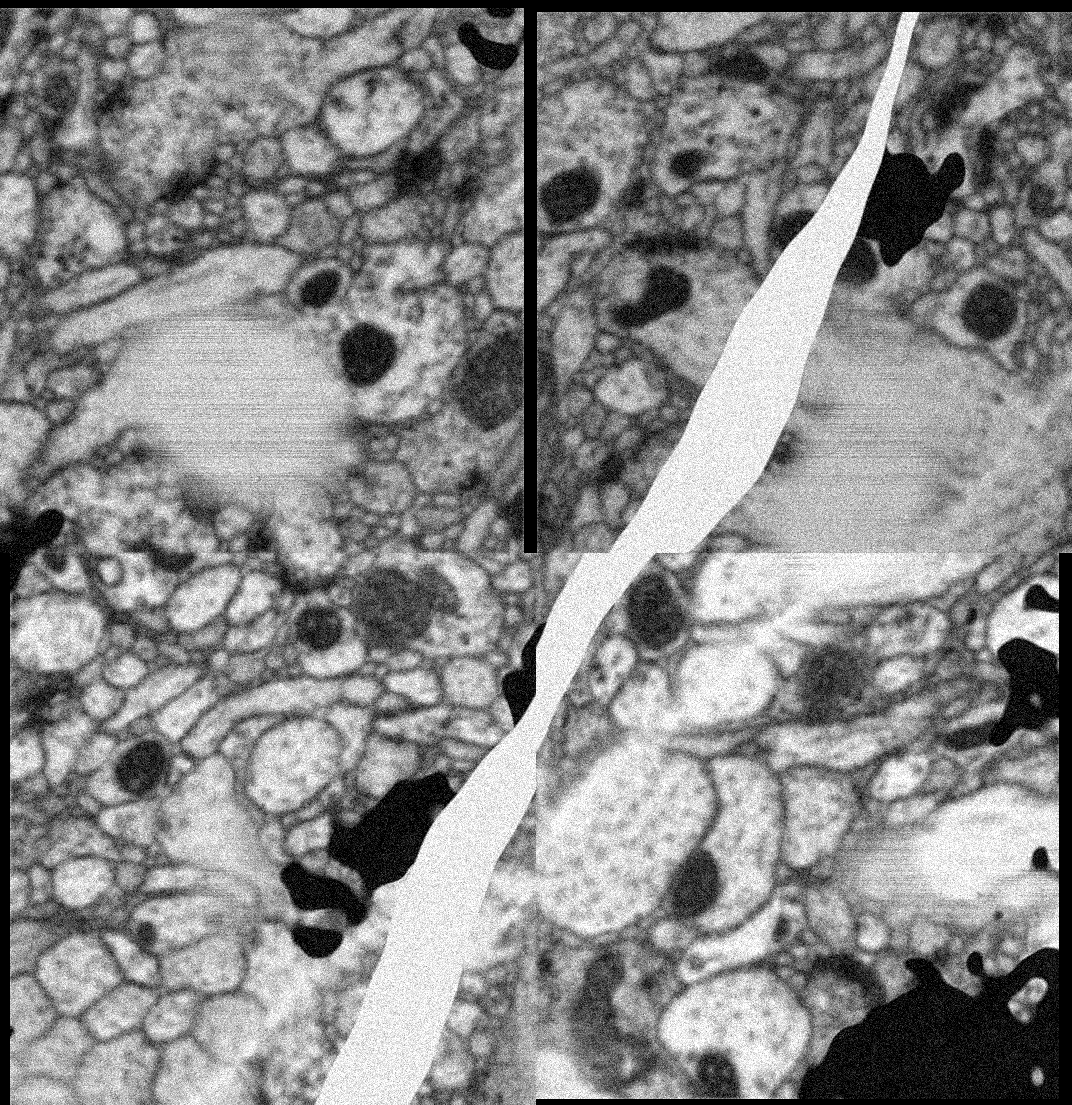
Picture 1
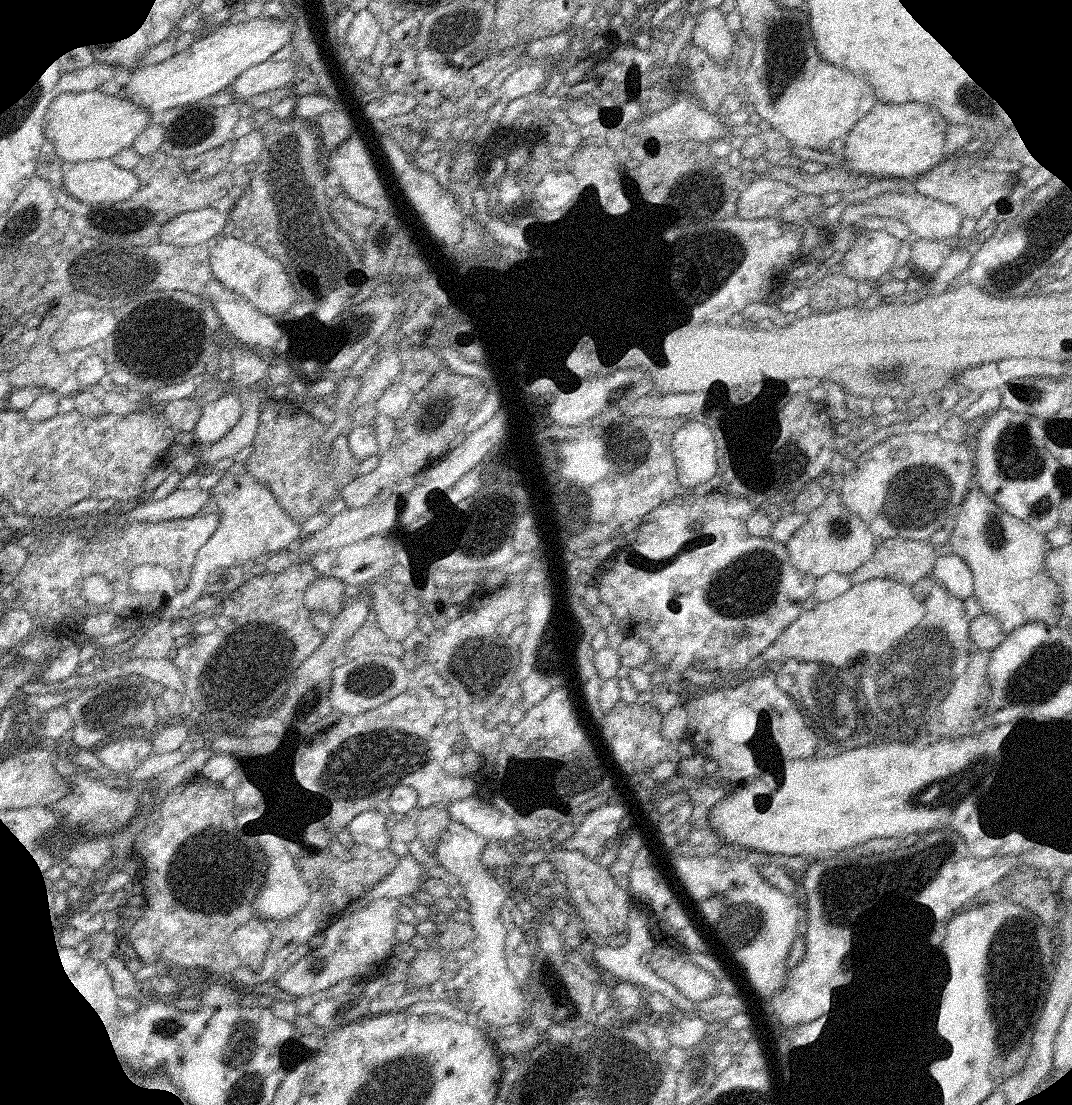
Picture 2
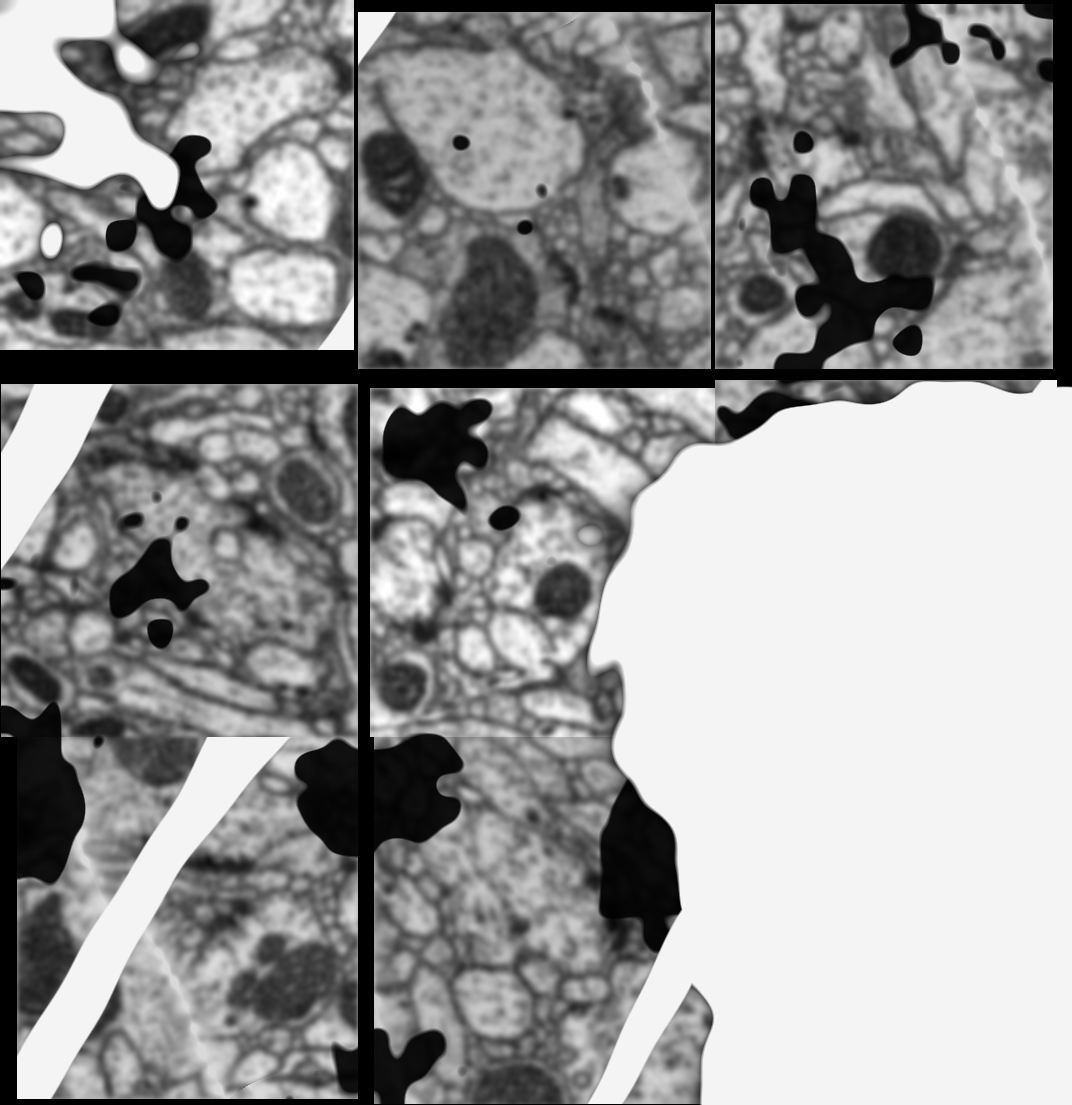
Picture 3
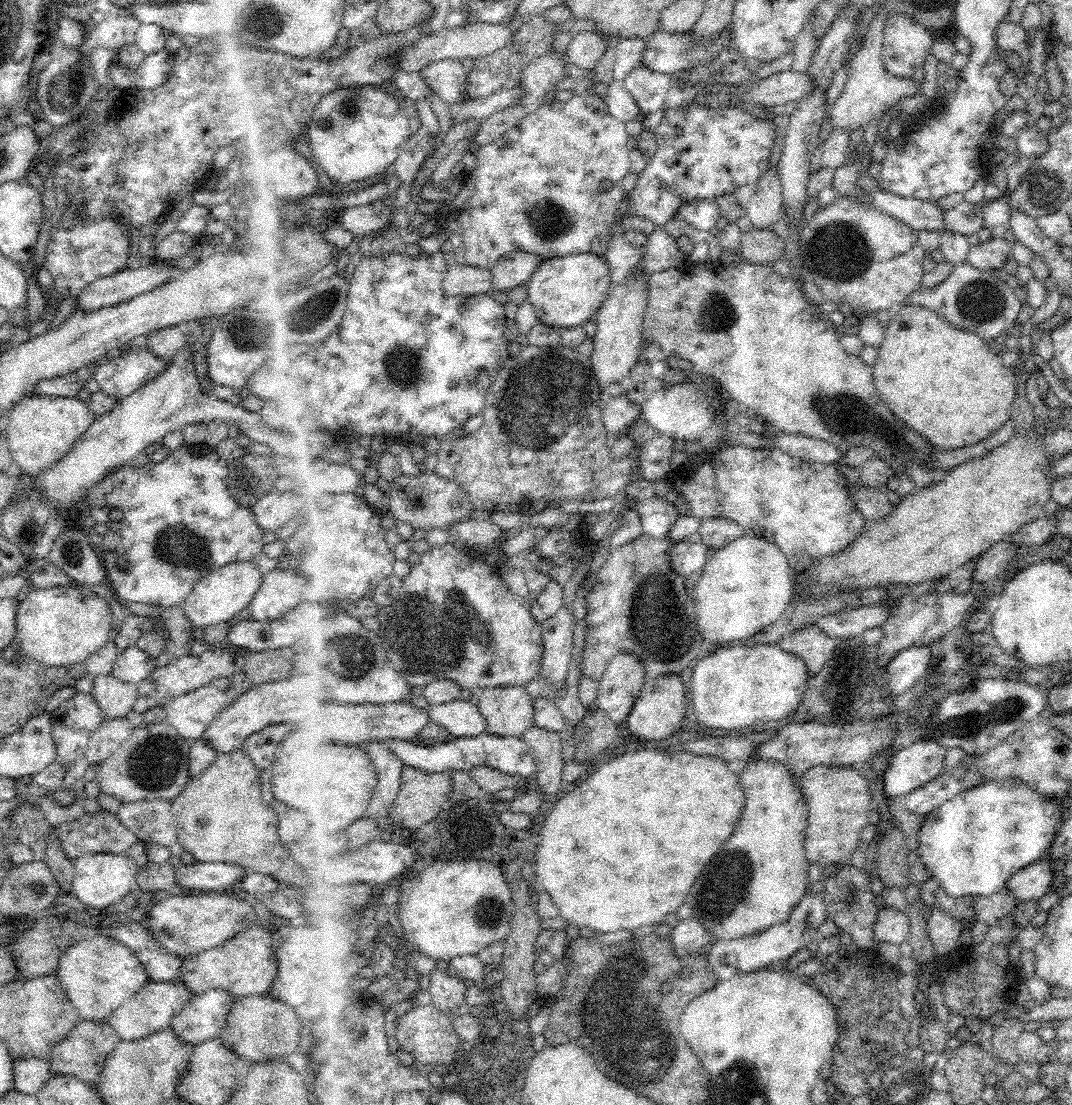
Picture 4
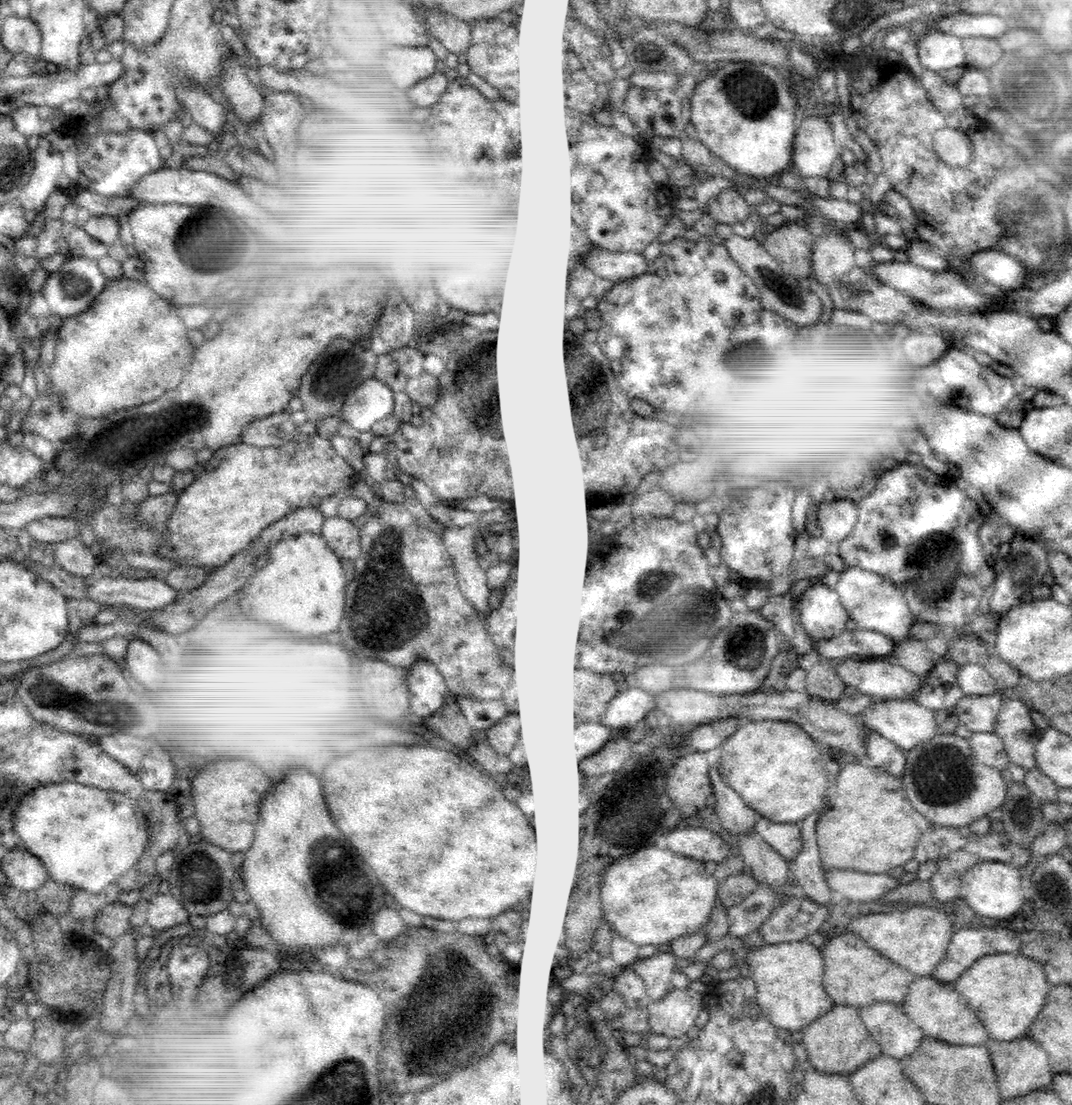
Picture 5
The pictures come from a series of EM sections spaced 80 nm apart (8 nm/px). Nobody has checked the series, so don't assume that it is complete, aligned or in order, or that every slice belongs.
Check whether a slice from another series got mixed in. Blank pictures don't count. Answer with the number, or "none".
2

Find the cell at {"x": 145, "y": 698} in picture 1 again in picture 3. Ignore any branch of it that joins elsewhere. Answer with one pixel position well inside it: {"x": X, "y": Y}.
{"x": 565, "y": 705}

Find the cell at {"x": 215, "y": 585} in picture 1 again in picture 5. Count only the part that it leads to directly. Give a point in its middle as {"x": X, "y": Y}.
{"x": 874, "y": 603}

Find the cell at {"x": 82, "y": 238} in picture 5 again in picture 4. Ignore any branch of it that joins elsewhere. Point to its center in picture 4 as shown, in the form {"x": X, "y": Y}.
{"x": 992, "y": 255}

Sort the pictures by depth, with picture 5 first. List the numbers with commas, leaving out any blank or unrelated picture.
5, 3, 4, 1

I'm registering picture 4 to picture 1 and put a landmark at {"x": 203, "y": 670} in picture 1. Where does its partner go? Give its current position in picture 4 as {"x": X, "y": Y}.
{"x": 219, "y": 666}

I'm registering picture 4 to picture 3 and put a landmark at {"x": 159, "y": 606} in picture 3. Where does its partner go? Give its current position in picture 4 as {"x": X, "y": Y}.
{"x": 201, "y": 201}

